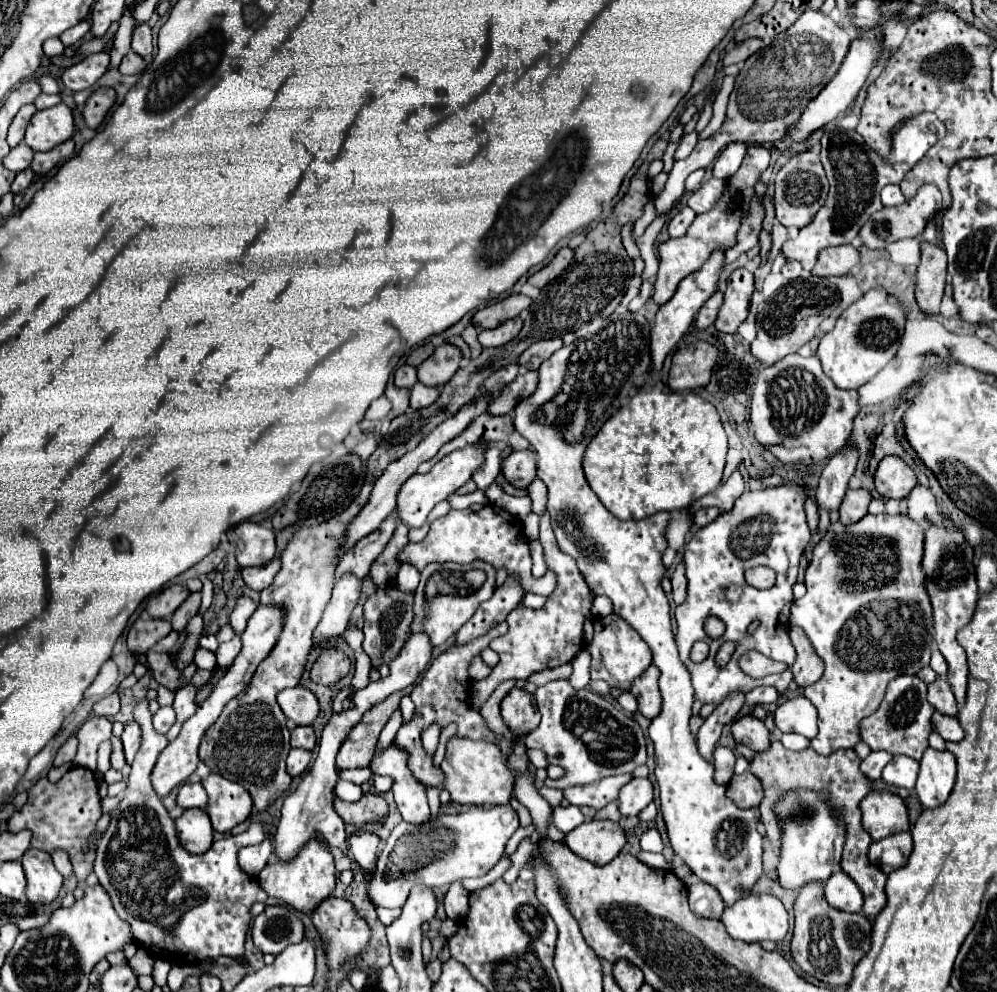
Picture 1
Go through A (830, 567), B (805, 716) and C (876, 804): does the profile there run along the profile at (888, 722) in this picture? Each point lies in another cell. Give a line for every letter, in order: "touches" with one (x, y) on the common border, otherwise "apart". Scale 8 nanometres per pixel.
A: touches (881, 700)
B: apart
C: apart

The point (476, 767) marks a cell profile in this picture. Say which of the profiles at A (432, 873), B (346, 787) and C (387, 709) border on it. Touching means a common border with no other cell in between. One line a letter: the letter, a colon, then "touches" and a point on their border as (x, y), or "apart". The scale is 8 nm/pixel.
A: touches (487, 806)
B: apart
C: apart

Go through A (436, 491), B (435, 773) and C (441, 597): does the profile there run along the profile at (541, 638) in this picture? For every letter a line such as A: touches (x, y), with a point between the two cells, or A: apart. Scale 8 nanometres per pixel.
A: apart
B: touches (500, 635)
C: apart

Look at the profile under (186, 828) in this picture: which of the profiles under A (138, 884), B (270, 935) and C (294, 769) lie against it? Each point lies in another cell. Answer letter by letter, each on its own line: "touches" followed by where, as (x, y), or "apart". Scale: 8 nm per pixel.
A: touches (184, 847)
B: apart
C: apart

